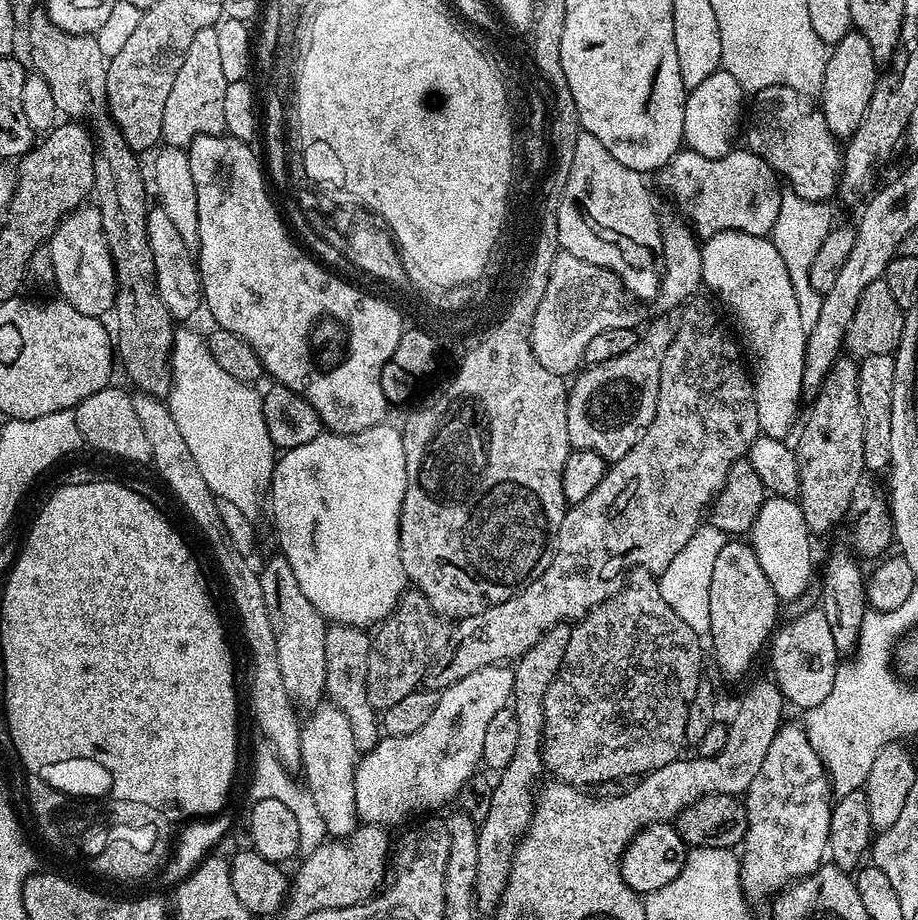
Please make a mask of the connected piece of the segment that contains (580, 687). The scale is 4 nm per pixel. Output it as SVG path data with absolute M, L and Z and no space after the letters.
M633 568L627 573L626 586L621 587L618 594L614 594L606 602L602 602L597 608L591 608L581 620L575 621L570 642L566 642L566 654L558 674L544 695L544 735L550 738L550 772L557 780L573 786L588 786L595 784L601 786L611 780L621 778L622 775L634 775L639 777L666 766L671 760L681 755L680 748L685 747L684 735L686 734L686 714L690 714L690 702L698 690L698 682L702 678L700 672L700 640L701 637L662 598L659 579L647 568Z

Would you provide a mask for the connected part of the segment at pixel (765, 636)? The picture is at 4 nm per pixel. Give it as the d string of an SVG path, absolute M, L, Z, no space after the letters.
M740 538L729 539L726 546L714 561L714 574L710 574L710 630L707 635L712 639L712 648L716 651L716 664L724 676L740 676L756 660L756 655L765 651L770 637L778 627L776 615L782 612L782 601L776 596L751 543Z

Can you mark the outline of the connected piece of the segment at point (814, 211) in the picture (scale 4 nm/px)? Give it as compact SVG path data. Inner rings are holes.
M791 190L780 197L778 218L770 233L773 246L782 254L782 262L786 262L786 270L790 270L790 282L794 286L794 298L798 300L798 318L802 318L802 326L807 330L818 322L818 310L822 310L821 293L816 292L810 282L810 266L814 263L815 254L821 249L823 239L833 230L832 212L827 203L815 204L806 198L798 198Z

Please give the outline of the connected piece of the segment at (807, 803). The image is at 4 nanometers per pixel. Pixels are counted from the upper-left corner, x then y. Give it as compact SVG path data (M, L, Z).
M781 723L778 734L774 734L774 742L770 742L770 750L766 750L766 759L762 761L762 766L758 769L758 774L754 774L754 782L750 782L747 792L743 793L742 796L746 810L746 818L748 819L748 829L745 832L744 841L742 847L739 849L738 855L740 857L740 885L744 891L744 899L749 902L764 899L767 901L769 898L775 897L777 892L781 892L783 888L787 888L795 880L804 879L805 876L810 875L813 870L819 868L826 860L828 835L830 834L830 814L832 813L834 803L832 785L828 783L828 771L824 769L822 758L818 758L814 746L810 746L810 738L804 732L803 727L799 723L788 723Z

